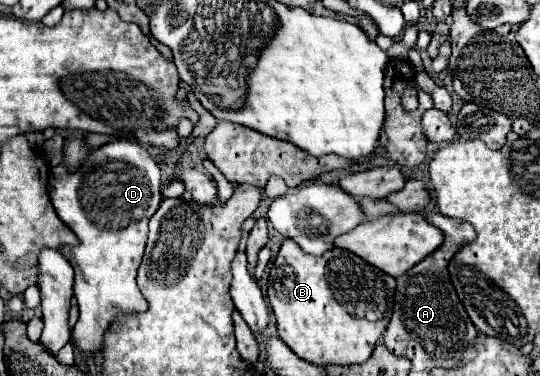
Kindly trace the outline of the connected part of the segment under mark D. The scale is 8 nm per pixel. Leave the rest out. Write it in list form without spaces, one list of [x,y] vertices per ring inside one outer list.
[[[106,143],[96,149],[76,173],[70,173],[64,165],[54,167],[50,199],[58,217],[80,241],[74,247],[62,247],[62,255],[74,268],[74,297],[80,307],[72,341],[84,355],[96,353],[102,349],[102,335],[118,313],[146,311],[148,307],[136,285],[136,271],[144,255],[148,219],[162,201],[160,169],[138,143]]]

